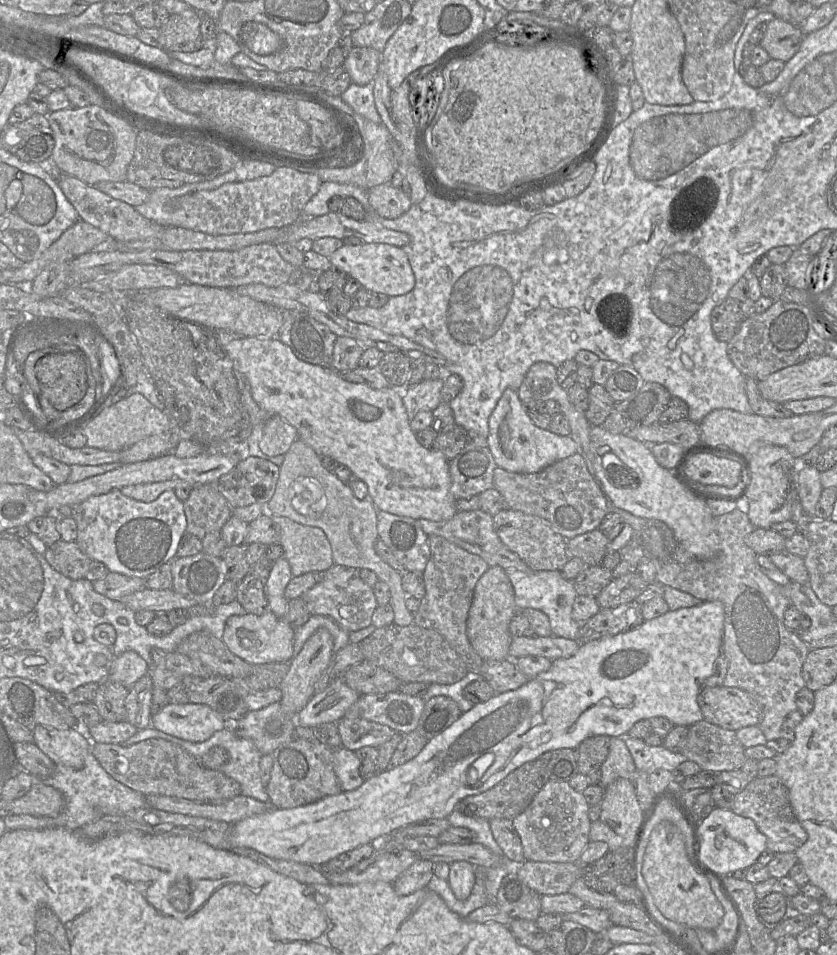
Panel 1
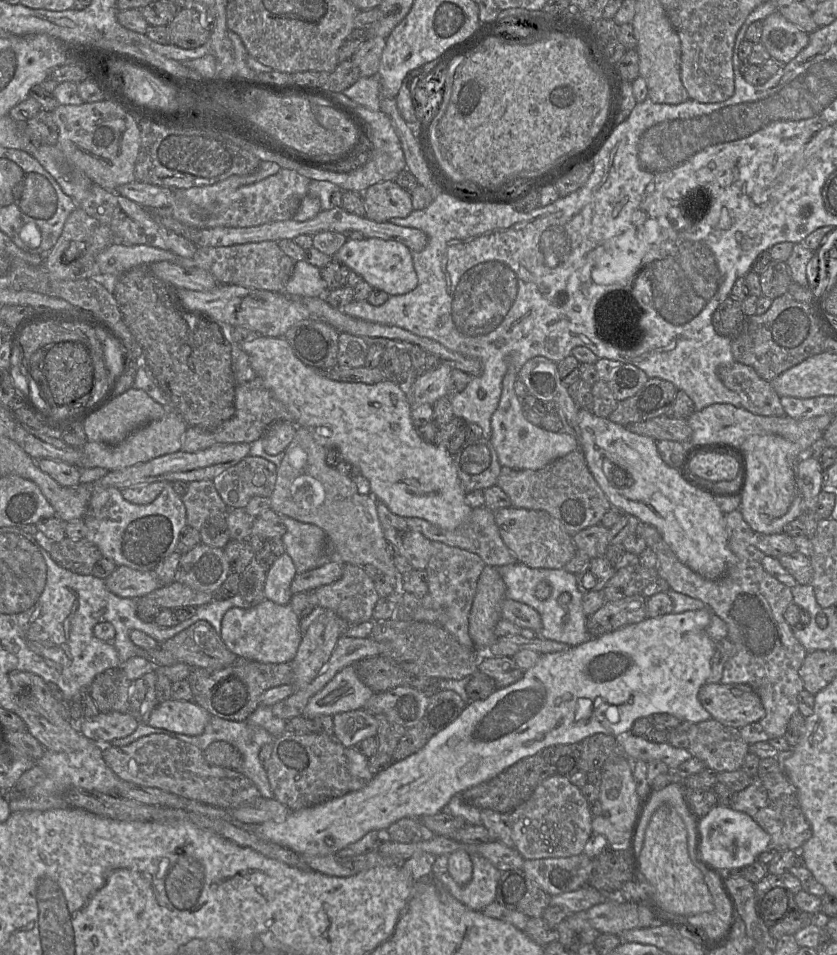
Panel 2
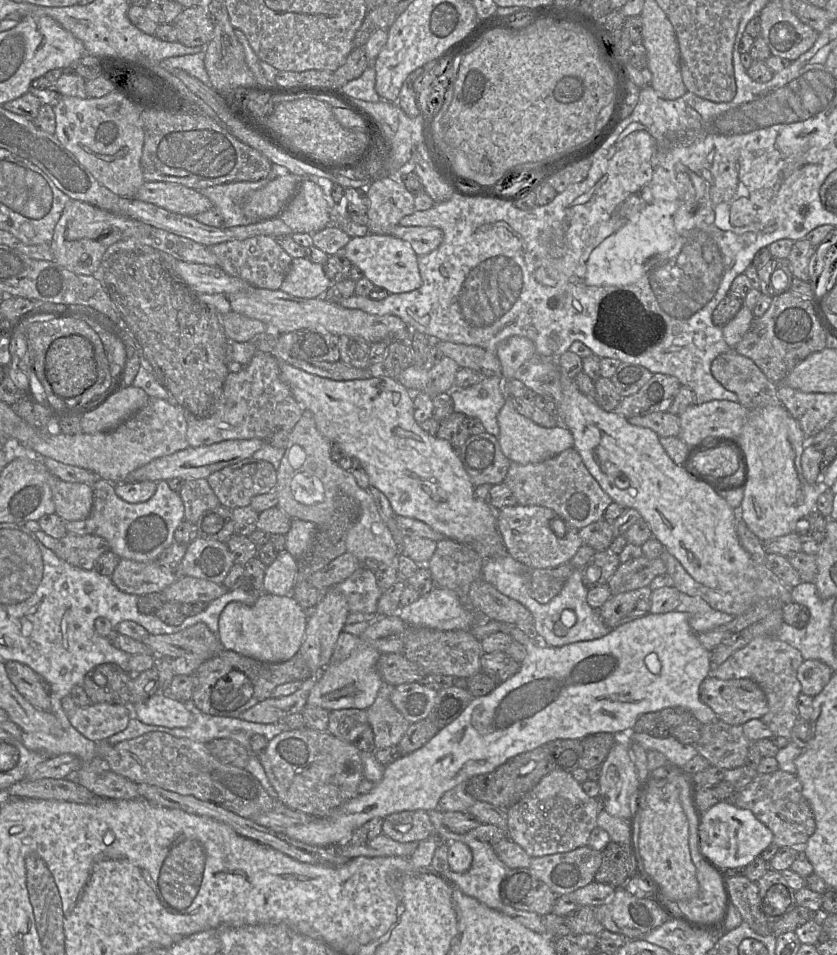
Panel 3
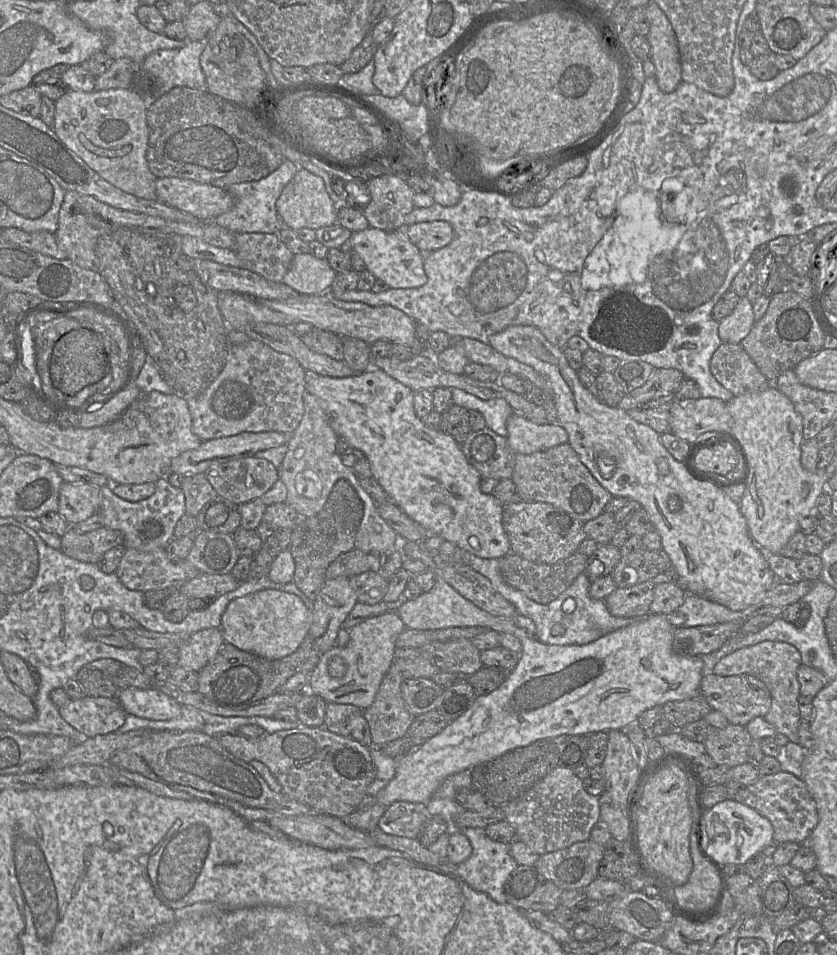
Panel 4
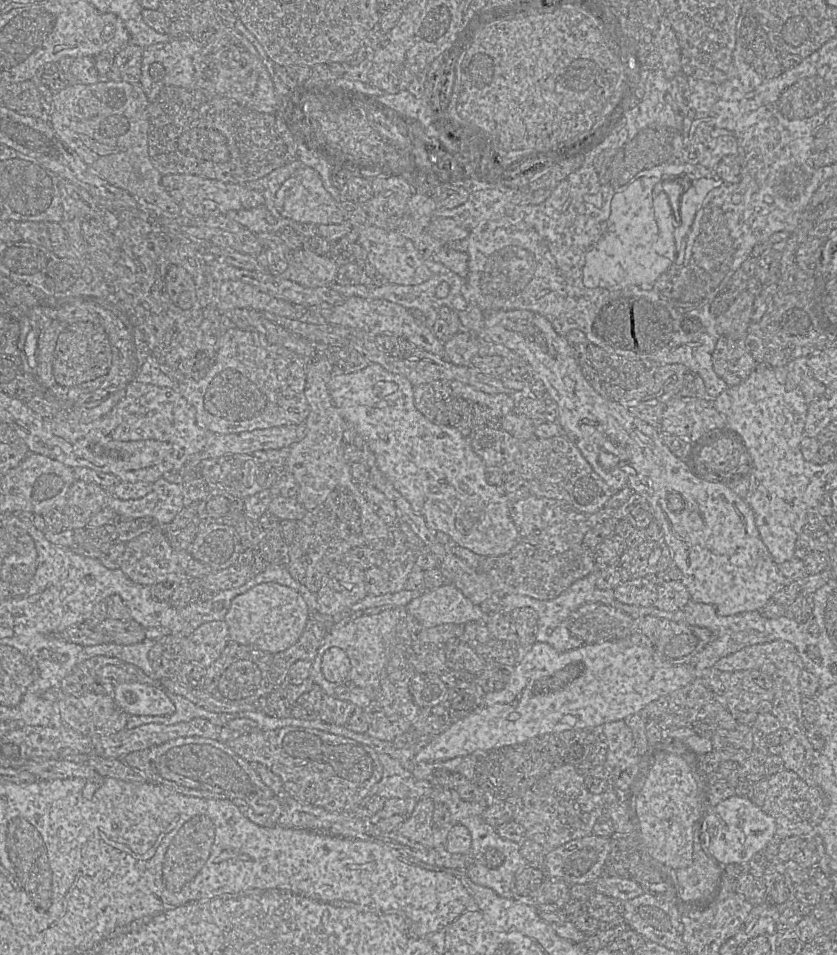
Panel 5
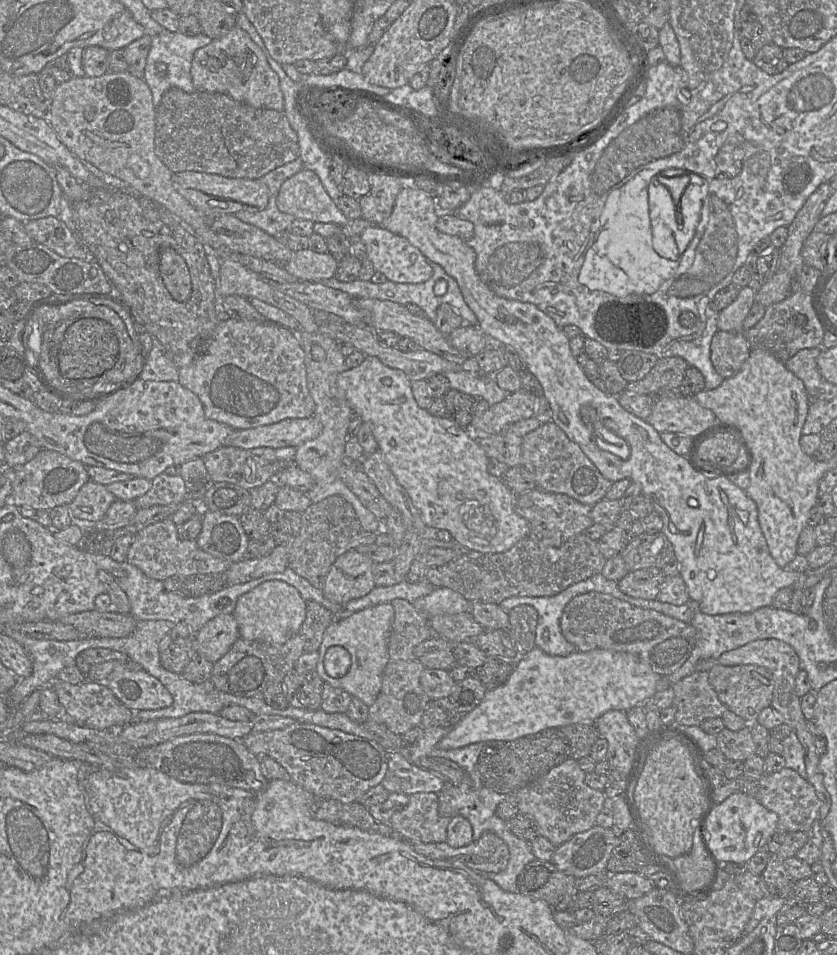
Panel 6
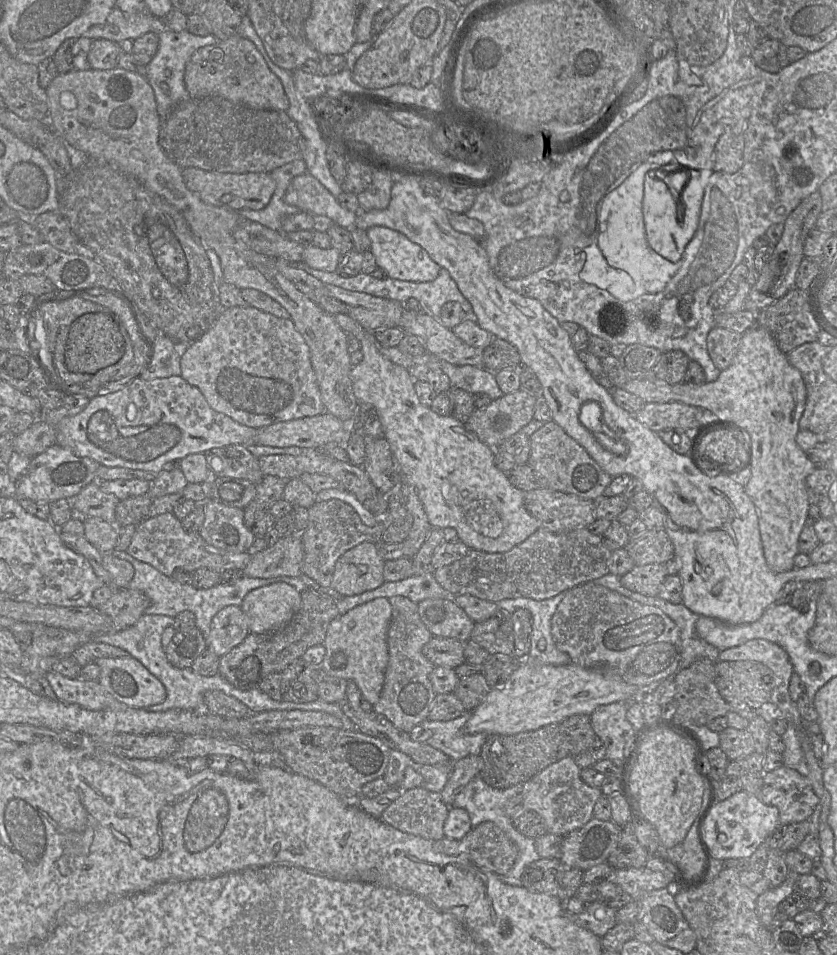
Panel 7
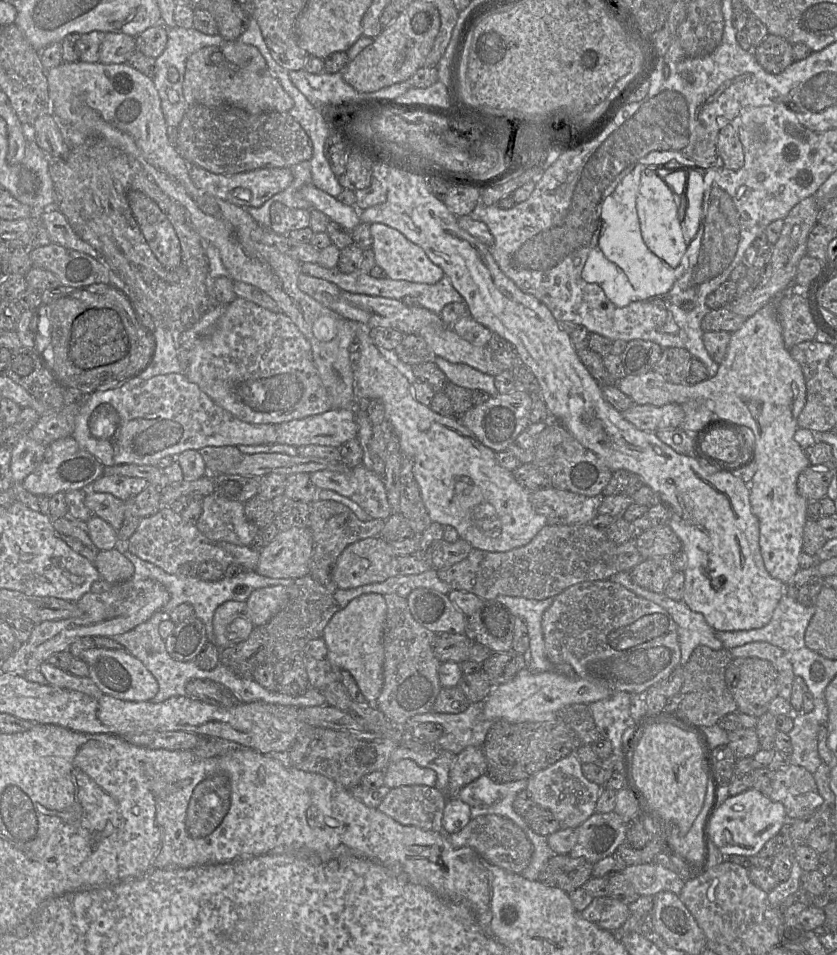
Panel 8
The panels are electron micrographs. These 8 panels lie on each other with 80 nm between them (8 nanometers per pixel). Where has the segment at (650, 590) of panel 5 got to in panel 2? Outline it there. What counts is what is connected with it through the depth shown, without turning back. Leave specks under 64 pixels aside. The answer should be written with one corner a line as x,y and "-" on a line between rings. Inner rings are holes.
643,594
607,601
587,619
586,627
592,638
613,632
647,618
647,599

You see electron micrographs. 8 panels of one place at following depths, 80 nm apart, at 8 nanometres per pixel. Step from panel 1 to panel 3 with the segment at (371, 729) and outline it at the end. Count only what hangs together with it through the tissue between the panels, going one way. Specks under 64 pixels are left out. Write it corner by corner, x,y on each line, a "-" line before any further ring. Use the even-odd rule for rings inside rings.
364,709
333,710
329,713
327,731
341,740
353,743
368,724

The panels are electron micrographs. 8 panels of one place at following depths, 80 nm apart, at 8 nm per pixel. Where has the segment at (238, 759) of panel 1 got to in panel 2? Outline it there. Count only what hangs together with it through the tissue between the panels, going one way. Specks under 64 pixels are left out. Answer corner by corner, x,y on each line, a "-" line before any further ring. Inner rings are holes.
211,715
211,718
208,724
206,725
203,733
196,736
175,733
175,732
171,732
169,730
161,729
161,728
154,728
149,726
147,723
139,723
136,730
132,734
124,738
115,739
110,744
117,747
126,746
136,741
137,739
150,735
150,734
166,734
168,736
177,738
183,742
192,744
196,746
197,748
201,749
202,751
204,751
211,743
215,741
224,741
231,744
242,755
242,765
239,767
238,771
240,771
250,780
252,780
252,782
258,788
261,794
261,797
267,798
267,799
274,798
274,793
270,787
267,772
265,768
263,767
259,758
259,752
262,746
268,743
272,743
275,738
264,728
258,725
255,725
249,722
248,720
231,721
231,720
226,720
226,719

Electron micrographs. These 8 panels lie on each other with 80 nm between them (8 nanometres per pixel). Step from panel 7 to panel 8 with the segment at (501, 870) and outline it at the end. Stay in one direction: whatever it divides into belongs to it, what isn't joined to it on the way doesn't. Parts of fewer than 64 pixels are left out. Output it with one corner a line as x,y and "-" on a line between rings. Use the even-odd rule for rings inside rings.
495,814
473,818
462,830
447,836
453,847
470,847
489,863
516,874
527,868
533,853
525,832
512,820

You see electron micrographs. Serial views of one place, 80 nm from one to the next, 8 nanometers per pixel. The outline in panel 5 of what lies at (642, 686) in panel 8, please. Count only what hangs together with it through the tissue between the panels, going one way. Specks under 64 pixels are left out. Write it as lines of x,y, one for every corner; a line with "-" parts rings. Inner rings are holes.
598,602
584,604
572,612
568,618
567,628
584,645
618,641
648,646
660,661
670,665
689,663
713,639
712,632
707,628
652,615
632,617
613,606

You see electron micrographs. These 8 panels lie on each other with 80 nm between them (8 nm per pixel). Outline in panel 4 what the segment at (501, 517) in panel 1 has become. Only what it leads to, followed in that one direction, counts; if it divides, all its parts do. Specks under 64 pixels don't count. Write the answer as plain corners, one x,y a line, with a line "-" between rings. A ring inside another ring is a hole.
544,502
504,504
502,525
510,541
510,553
537,564
553,564
567,558
587,538
583,522
565,510

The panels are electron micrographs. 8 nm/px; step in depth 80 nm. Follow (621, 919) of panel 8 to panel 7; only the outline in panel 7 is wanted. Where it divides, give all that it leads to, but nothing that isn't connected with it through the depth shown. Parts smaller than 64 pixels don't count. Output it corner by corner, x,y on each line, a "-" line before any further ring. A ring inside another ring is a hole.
599,901
589,904
588,908
580,914
573,914
565,910
564,905
564,916
570,922
598,938
602,938
616,925
616,911

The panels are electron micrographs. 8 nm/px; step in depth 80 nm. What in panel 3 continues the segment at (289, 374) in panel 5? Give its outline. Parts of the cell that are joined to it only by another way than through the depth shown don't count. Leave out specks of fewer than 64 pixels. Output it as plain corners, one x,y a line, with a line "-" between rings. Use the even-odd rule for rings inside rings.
257,350
246,366
239,371
229,372
221,396
209,416
199,418
186,412
187,441
190,447
199,447
225,440
268,440
278,430
291,432
302,415
303,408
294,398
289,386
281,380
277,358

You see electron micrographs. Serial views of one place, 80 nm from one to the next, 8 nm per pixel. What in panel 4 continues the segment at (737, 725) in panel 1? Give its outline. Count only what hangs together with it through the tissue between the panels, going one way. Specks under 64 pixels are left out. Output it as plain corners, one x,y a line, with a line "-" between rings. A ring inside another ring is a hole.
706,674
700,682
700,693
711,708
721,712
731,724
746,726
752,719
764,717
771,708
771,694
766,684
749,674
732,676

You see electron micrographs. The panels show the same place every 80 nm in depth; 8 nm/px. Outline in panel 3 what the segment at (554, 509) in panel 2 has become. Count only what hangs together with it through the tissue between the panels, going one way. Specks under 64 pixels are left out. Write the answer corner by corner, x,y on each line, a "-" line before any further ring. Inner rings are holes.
573,447
539,463
520,464
511,462
503,481
513,492
517,504
539,505
550,508
566,518
574,527
581,529
603,518
607,507
613,502
586,468
582,457

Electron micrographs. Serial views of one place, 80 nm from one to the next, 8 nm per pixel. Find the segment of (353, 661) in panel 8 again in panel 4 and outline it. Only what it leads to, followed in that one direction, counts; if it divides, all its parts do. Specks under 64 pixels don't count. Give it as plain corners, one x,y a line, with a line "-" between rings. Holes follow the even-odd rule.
391,612
367,618
357,624
349,630
350,640
346,646
335,645
320,655
319,662
309,675
307,691
322,697
327,703
350,704
364,711
373,703
380,684
391,667
396,638
405,629
407,628
399,615
-
336,656
347,663
346,674
341,678
333,678
328,673
328,662

